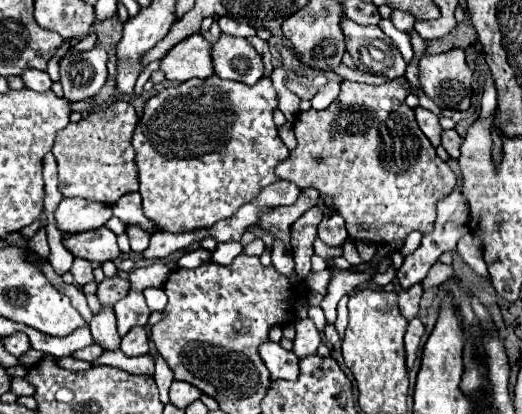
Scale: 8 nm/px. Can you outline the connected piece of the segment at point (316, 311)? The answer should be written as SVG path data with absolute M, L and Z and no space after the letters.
M310 306L308 311L308 317L314 322L320 335L324 336L324 328L326 325L324 312L320 306Z

